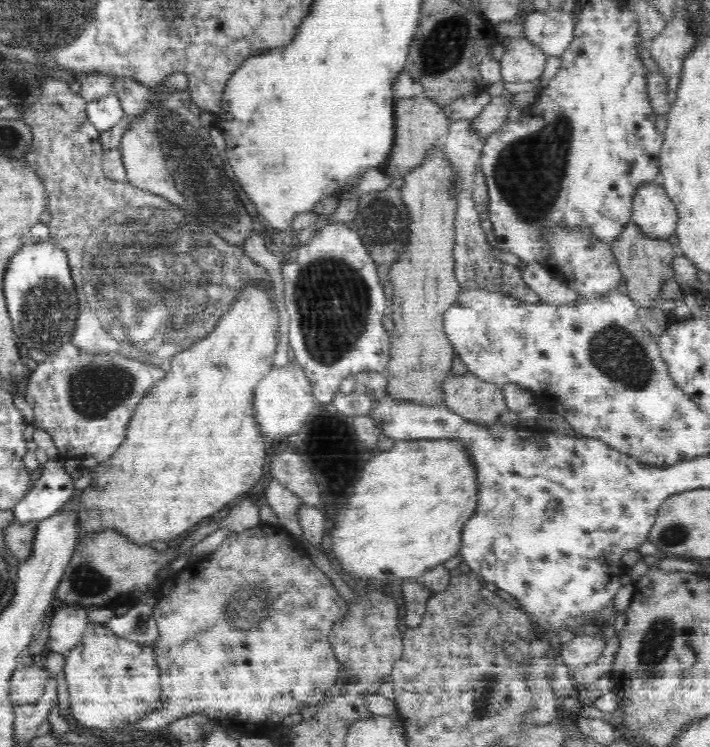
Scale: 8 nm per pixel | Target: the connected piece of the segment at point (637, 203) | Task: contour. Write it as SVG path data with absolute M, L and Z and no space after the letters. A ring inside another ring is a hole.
M659 179L657 181L638 186L630 219L640 227L642 233L666 241L675 234L677 208L669 197L669 192L662 187Z

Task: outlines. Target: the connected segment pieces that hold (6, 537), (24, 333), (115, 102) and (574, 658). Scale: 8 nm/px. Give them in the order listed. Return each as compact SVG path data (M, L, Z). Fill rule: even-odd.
M13 521L2 533L2 541L18 563L30 558L37 528L38 523L36 522L20 525L18 521Z
M49 239L38 242L24 244L10 260L4 276L4 294L20 346L40 348L50 355L71 340L77 329L79 304L65 249Z
M110 93L87 103L87 116L98 131L106 131L127 118L120 99Z
M592 636L574 637L562 645L562 661L569 669L595 664L604 652L604 642Z

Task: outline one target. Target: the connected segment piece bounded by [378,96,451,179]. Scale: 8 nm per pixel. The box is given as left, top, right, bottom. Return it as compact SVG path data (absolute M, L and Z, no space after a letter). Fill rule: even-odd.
M428 97L418 98L395 98L395 132L393 143L387 159L378 168L383 174L388 174L394 179L402 179L407 171L423 162L427 150L434 145L441 145L451 121L443 112L443 108Z

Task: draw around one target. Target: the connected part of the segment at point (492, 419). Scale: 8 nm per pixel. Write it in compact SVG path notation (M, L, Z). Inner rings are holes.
M467 372L464 376L447 375L443 384L443 404L462 418L478 425L514 425L518 423L518 413L511 412L504 404L502 390L497 384L486 382L477 375Z

